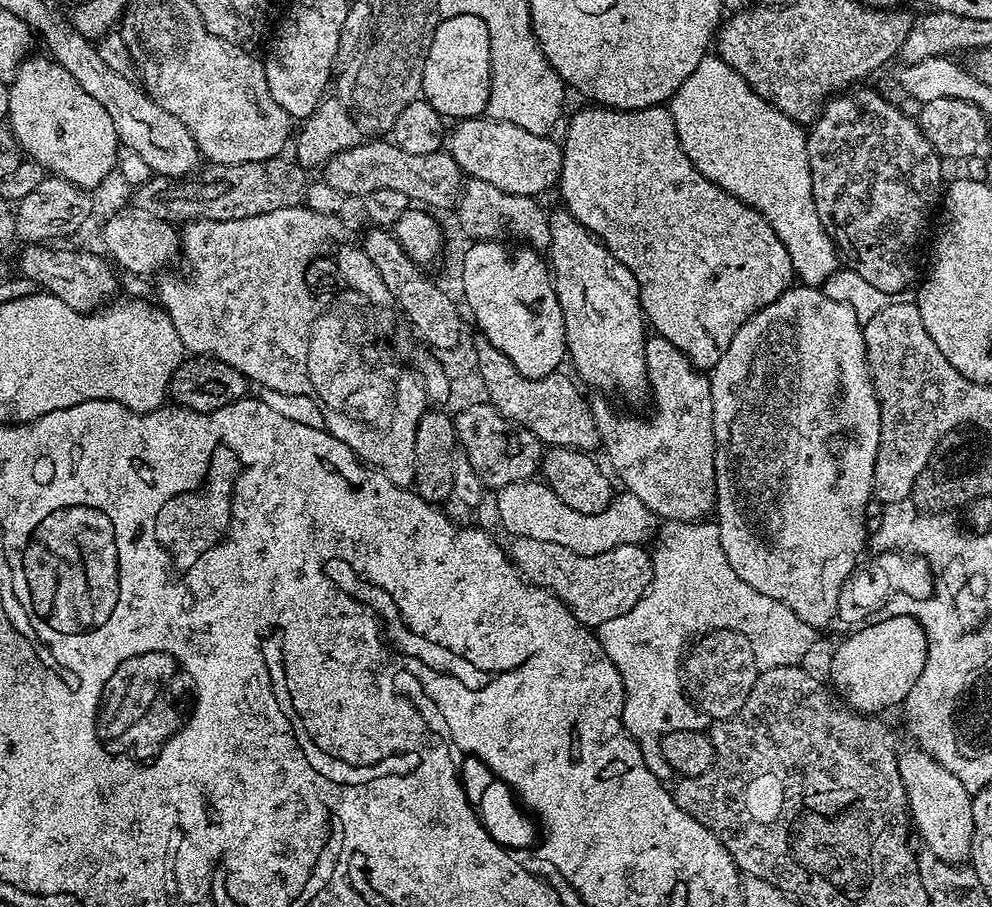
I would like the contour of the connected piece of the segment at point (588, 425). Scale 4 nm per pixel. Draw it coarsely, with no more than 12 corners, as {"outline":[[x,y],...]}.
{"outline":[[477,335],[489,403],[545,446],[601,447],[589,399],[557,370],[531,380]]}

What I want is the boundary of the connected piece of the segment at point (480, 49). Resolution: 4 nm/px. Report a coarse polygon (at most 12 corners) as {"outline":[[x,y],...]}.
{"outline":[[474,14],[443,17],[422,96],[480,118],[491,90],[490,34]]}

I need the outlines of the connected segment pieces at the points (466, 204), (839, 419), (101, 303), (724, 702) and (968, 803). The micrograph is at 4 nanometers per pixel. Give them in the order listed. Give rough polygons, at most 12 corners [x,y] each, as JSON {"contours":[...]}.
{"contours":[[[469,179],[458,201],[473,241],[552,243],[549,213],[530,196]],[[793,286],[710,370],[714,523],[823,630],[866,548],[862,322]],[[24,244],[21,274],[74,310],[118,292],[102,256]],[[717,629],[682,661],[685,697],[733,717],[756,677],[749,640]],[[919,746],[897,755],[911,823],[949,866],[971,857],[972,796]]]}

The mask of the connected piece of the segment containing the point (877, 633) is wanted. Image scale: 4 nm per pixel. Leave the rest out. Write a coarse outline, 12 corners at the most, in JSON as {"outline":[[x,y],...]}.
{"outline":[[915,616],[849,631],[832,680],[856,714],[903,705],[926,666]]}

